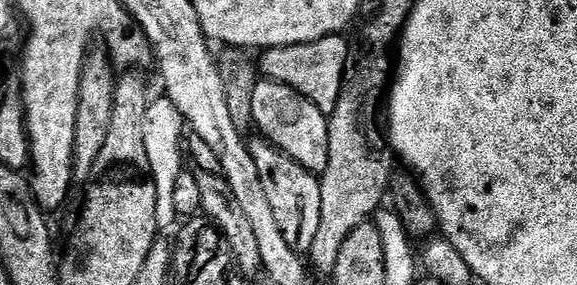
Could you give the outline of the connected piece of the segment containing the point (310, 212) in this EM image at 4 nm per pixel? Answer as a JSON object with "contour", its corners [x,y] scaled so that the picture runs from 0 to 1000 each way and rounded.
{"contour":[[[442,481],[433,491],[435,547],[445,575],[445,607],[452,607],[452,649],[466,691],[473,761],[494,832],[501,874],[516,895],[530,898],[542,874],[542,842],[549,832],[549,800],[556,789],[556,649],[553,618],[536,593],[515,579],[487,523],[480,523],[464,488]]]}

